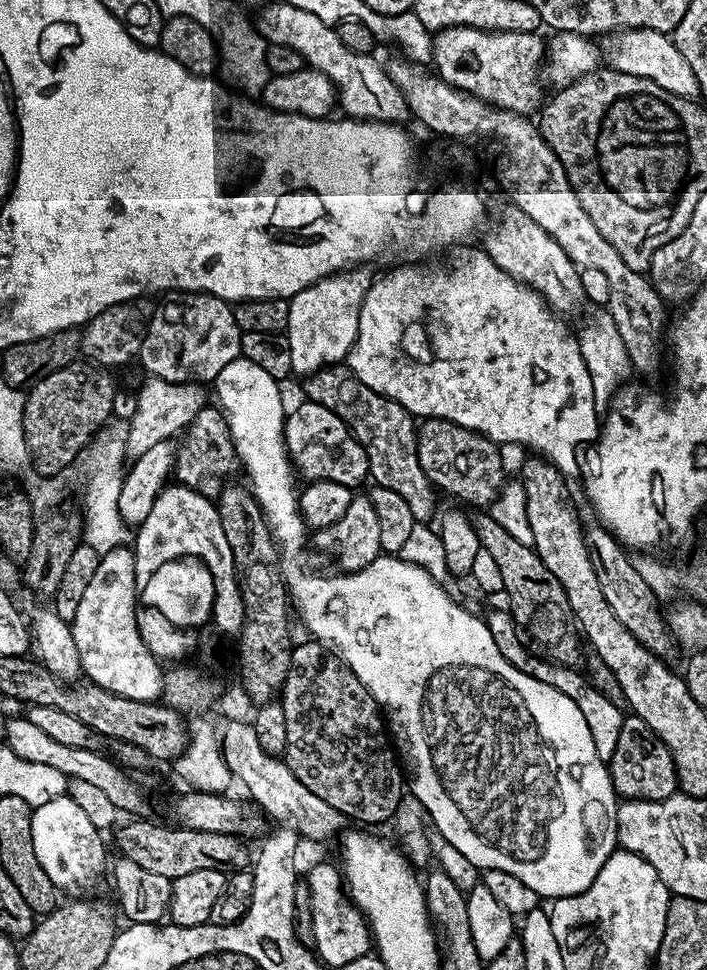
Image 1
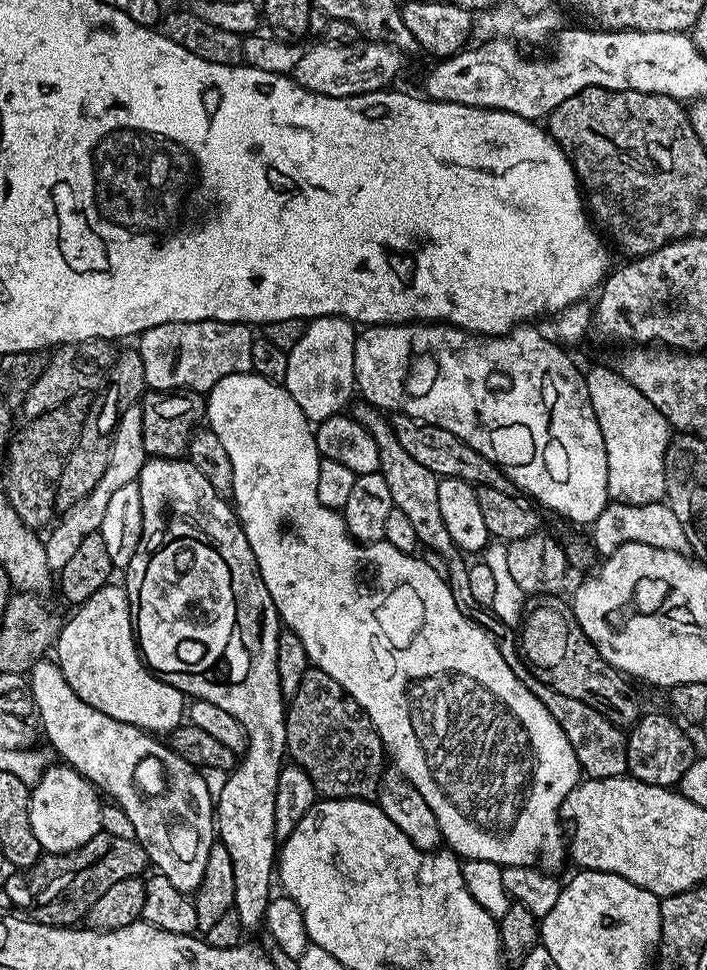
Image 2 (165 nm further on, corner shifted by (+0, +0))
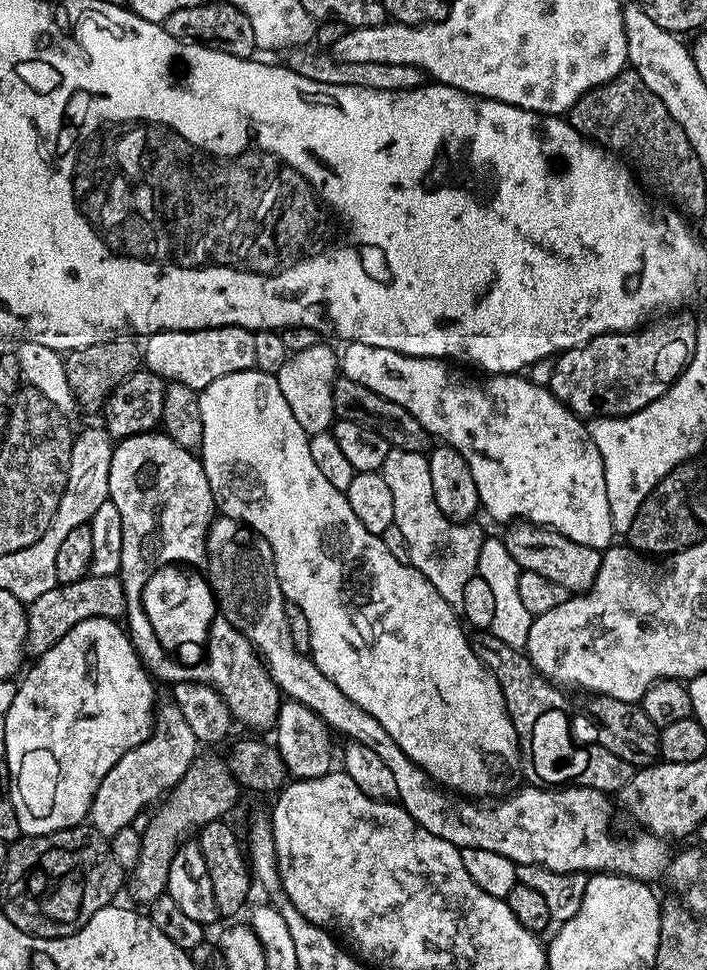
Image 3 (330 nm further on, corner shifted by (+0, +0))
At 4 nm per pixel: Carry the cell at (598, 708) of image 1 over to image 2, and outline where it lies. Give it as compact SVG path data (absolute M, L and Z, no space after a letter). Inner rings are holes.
M367 402L359 403L351 405L350 415L368 431L370 438L374 438L374 442L378 442L379 472L382 478L386 478L386 487L390 490L392 506L402 510L402 514L406 514L406 519L414 526L417 541L423 547L425 544L434 555L444 559L444 564L448 567L446 579L454 594L454 602L458 610L462 610L464 616L473 620L482 631L492 637L506 666L510 666L510 670L514 670L516 677L531 690L534 698L538 698L538 702L542 702L542 706L546 706L550 714L554 714L554 718L560 723L562 730L568 736L568 741L572 744L574 754L580 763L580 771L585 777L601 780L625 775L628 771L626 758L628 738L625 729L614 726L614 722L610 722L610 718L606 718L594 706L586 706L586 702L578 702L578 698L566 698L566 694L558 694L558 690L546 686L546 682L538 682L535 672L528 667L518 647L517 633L503 624L489 609L474 602L474 593L470 591L468 577L469 561L465 553L461 552L460 547L450 538L449 532L446 531L446 522L442 522L442 513L438 506L440 480L430 470L426 470L426 466L422 466L415 458L410 458L406 450L402 450L402 445L392 429L391 419L381 409Z

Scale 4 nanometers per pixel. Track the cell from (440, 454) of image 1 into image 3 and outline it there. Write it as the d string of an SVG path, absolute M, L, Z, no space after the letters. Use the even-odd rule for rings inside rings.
M512 522L502 532L506 550L520 569L534 574L542 574L542 578L550 578L550 582L558 582L569 594L583 594L592 587L598 578L598 570L604 561L601 549L582 546L582 542L574 542L566 538L555 528L546 528L543 524Z

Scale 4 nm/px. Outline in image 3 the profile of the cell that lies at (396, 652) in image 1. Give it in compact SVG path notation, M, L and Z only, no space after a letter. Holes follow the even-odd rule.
M249 370L226 374L226 378L210 382L210 386L206 386L199 393L199 397L202 410L202 442L198 449L198 459L204 465L206 482L210 482L217 509L223 515L247 524L249 528L260 533L262 538L266 538L266 542L270 542L280 588L285 597L306 614L310 624L310 655L318 670L322 670L322 674L326 674L326 678L330 678L330 682L334 682L334 686L338 686L338 690L342 690L346 698L358 702L358 706L362 706L366 714L374 714L374 718L382 722L382 730L386 730L386 734L390 734L390 738L394 738L394 742L402 746L406 755L437 784L464 798L503 797L513 787L511 784L515 782L516 774L518 778L522 768L522 747L516 735L517 724L512 721L500 683L489 676L488 669L474 654L469 633L464 633L465 625L457 609L452 608L445 598L442 598L418 569L408 562L394 558L394 554L386 550L384 537L375 536L370 530L366 530L366 526L362 526L362 522L358 522L354 510L350 510L347 495L334 490L334 486L330 486L330 481L318 471L318 466L314 466L314 457L310 454L309 433L304 432L302 426L298 426L298 418L294 418L294 413L290 411L290 402L282 398L282 390L273 373Z

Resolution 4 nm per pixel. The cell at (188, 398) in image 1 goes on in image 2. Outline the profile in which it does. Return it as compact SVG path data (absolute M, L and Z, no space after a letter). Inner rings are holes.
M133 406L120 414L120 421L116 424L116 431L112 434L112 449L108 465L98 481L98 486L94 486L94 490L90 490L90 494L83 496L74 507L67 509L61 515L64 517L61 520L59 517L54 527L47 533L49 536L46 536L44 549L48 565L53 570L66 566L66 562L70 562L71 556L78 551L78 546L82 546L84 539L99 533L102 526L102 514L106 514L106 505L110 502L111 496L122 486L136 483L145 459L146 453L142 440L142 411L139 407Z

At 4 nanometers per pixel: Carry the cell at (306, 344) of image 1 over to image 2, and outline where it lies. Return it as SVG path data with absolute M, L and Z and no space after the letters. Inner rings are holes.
M319 316L317 320L307 321L298 346L289 350L283 386L290 398L298 402L298 410L306 414L308 421L319 422L341 415L349 407L352 392L354 396L357 391L354 370L357 335L357 325L352 321L343 320L341 316Z

